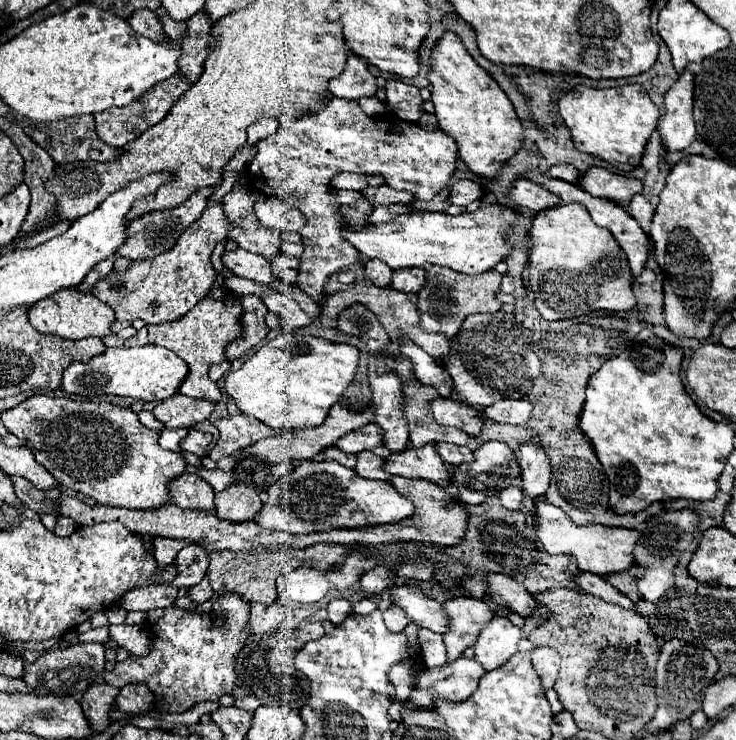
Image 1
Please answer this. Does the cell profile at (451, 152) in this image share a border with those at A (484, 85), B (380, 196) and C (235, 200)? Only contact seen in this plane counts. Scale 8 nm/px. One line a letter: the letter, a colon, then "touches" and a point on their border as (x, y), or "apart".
A: touches (453, 139)
B: touches (400, 189)
C: touches (254, 188)

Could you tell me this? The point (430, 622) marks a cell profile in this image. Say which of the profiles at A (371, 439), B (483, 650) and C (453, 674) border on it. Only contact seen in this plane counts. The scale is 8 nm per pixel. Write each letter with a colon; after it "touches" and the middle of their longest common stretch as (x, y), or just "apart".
A: apart
B: apart
C: apart

